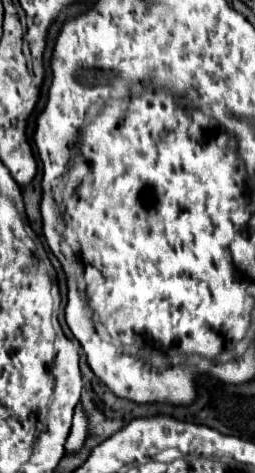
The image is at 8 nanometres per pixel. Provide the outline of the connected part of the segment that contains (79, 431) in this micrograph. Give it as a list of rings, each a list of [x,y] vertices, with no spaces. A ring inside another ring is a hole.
[[[81,406],[75,408],[75,416],[73,416],[73,428],[71,428],[71,434],[67,438],[67,444],[65,444],[65,450],[67,452],[75,452],[83,446],[85,442],[85,436],[87,436],[87,416],[83,412]]]

